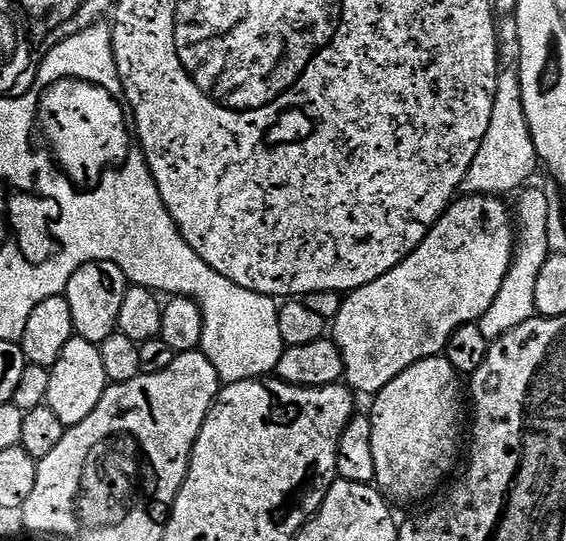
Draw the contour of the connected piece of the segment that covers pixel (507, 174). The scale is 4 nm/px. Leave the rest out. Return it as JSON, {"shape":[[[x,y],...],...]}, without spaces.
{"shape":[[[502,69],[497,76],[497,91],[491,108],[491,124],[487,128],[487,136],[483,136],[483,144],[479,144],[479,152],[475,152],[471,168],[467,168],[467,176],[461,182],[460,193],[465,196],[506,196],[505,194],[509,193],[512,195],[528,183],[525,181],[536,170],[539,170],[539,163],[535,144],[531,140],[531,128],[527,128],[527,112],[523,112],[521,81],[516,69]]]}

